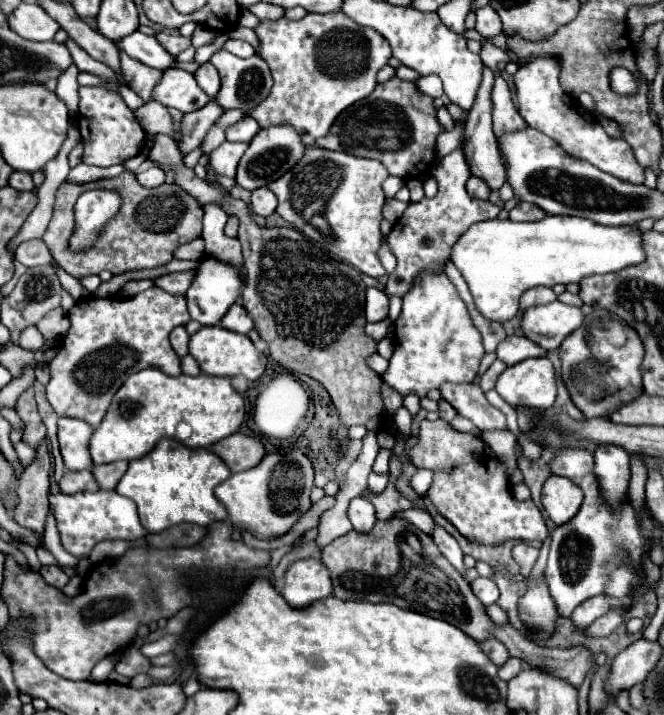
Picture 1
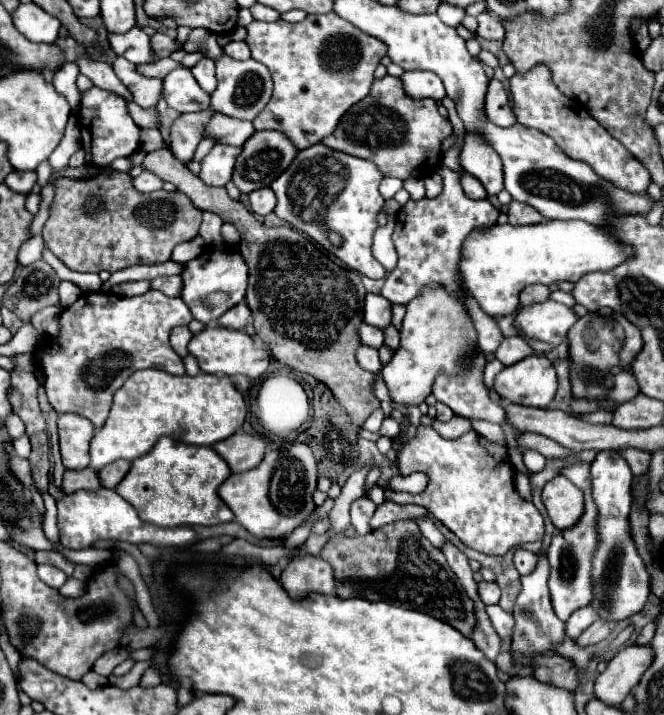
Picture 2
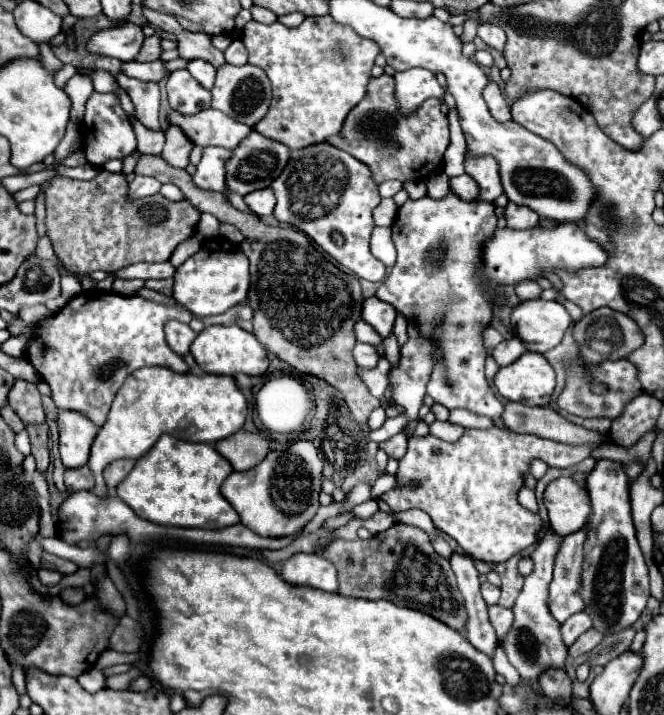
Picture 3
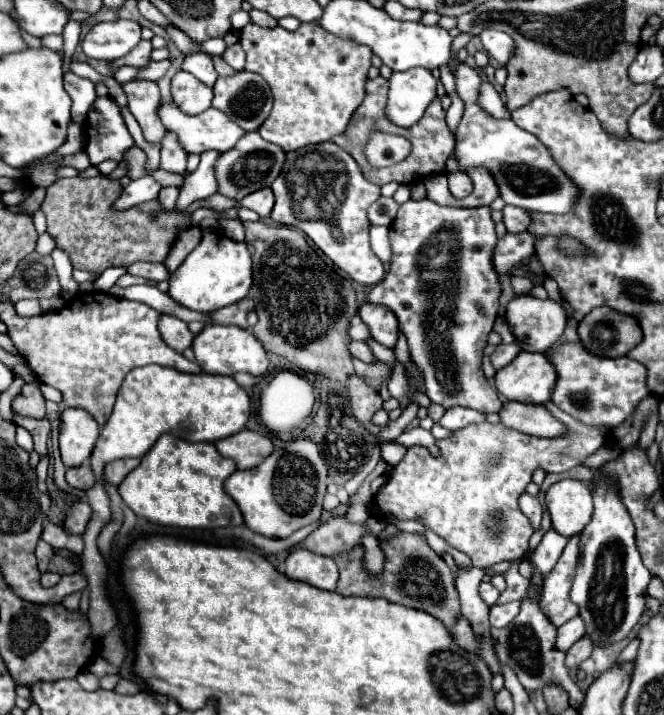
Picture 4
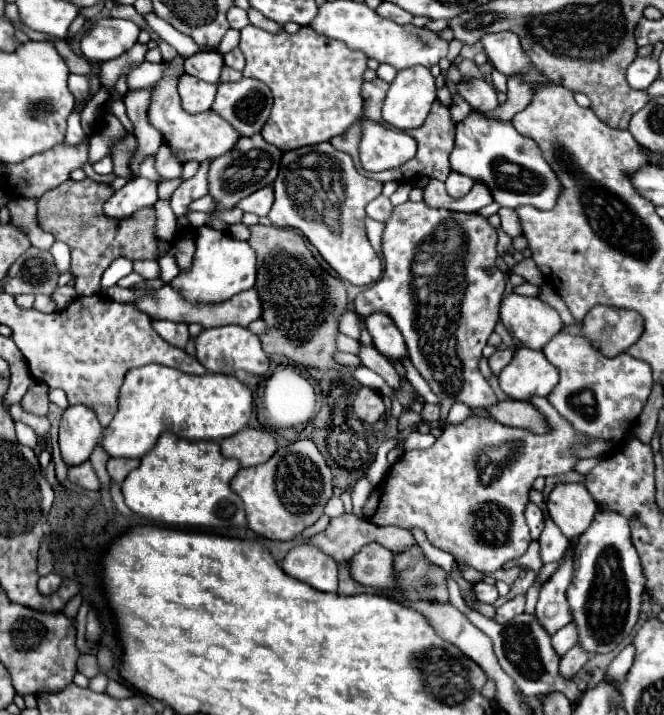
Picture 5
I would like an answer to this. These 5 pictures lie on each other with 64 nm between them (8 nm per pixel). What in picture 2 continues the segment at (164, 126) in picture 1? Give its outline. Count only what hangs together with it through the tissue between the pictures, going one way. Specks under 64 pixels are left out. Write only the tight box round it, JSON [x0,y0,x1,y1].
[128,104,160,128]

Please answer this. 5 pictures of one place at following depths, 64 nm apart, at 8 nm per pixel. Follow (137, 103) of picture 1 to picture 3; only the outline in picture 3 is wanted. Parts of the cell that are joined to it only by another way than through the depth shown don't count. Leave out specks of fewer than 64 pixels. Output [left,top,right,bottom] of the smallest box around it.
[90,70,120,92]

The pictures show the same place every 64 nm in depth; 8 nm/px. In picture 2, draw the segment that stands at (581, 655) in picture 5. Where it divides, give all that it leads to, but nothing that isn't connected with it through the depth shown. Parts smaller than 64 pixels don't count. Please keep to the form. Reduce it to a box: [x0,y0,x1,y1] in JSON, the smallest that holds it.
[578,620,614,646]

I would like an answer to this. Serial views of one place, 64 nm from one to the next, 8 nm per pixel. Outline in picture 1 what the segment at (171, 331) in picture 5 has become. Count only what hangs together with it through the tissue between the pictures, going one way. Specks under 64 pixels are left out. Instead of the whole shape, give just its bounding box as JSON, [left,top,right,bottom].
[170,326,188,358]

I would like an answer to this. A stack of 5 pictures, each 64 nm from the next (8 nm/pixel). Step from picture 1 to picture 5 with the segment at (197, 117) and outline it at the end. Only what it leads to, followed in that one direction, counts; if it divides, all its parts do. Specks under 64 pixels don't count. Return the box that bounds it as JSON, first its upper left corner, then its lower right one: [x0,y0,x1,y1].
[156,142,182,178]

